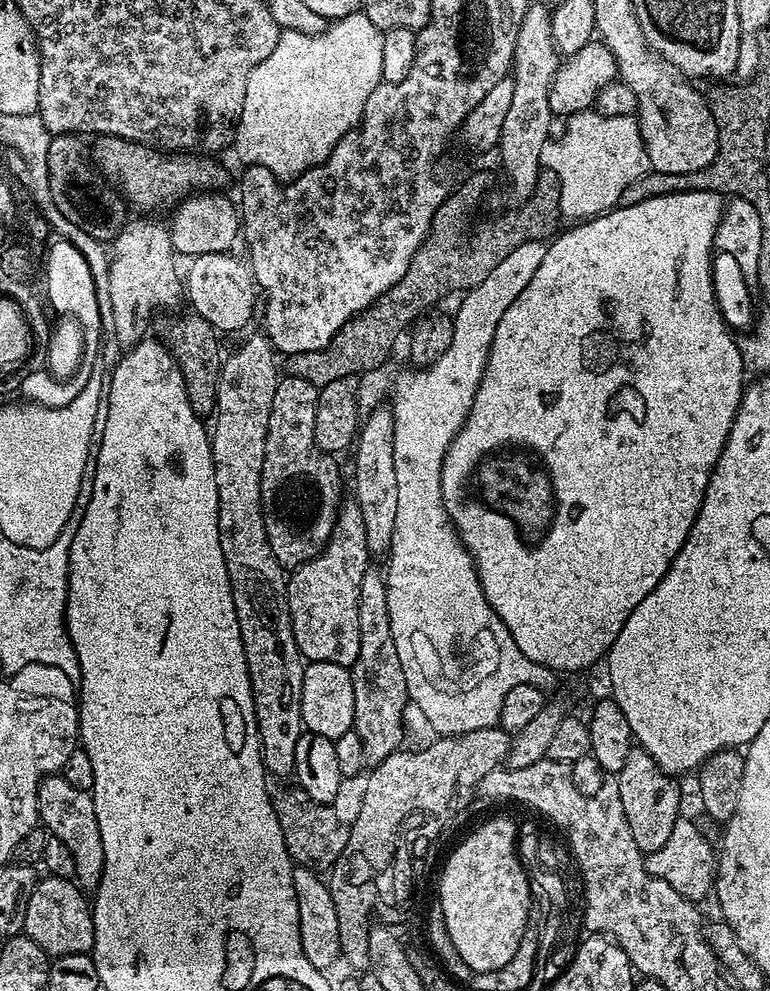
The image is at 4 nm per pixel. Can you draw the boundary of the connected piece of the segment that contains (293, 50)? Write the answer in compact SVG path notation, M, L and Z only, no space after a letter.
M363 11L352 12L349 16L343 16L341 20L331 21L319 36L287 30L281 31L278 46L274 46L274 50L270 50L270 58L266 58L266 62L258 62L258 66L254 66L254 70L250 70L250 78L246 78L246 102L242 102L242 114L236 124L234 141L234 149L236 148L237 154L244 159L243 163L264 166L278 178L301 176L307 168L313 168L314 165L322 163L332 153L334 146L338 146L341 138L359 125L366 106L366 98L370 98L370 94L374 94L374 90L383 81L383 36L384 33L378 26L374 26L374 22L370 22L370 18L364 16Z

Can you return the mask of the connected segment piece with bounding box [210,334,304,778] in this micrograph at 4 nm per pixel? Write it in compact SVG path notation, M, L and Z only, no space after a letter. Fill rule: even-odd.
M259 335L242 341L229 356L227 353L223 357L214 409L216 425L211 425L210 439L214 482L218 482L222 558L226 558L226 574L230 574L234 610L238 614L242 646L250 670L264 770L269 777L276 778L291 777L296 771L294 746L298 746L302 731L300 707L304 664L292 633L286 572L270 550L260 509L262 458L266 454L266 430L270 426L278 371L271 342L267 335Z

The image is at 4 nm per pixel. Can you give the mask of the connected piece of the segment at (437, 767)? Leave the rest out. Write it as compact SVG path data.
M483 728L470 730L461 736L440 736L433 744L420 748L417 752L397 750L389 754L380 764L375 765L367 773L368 781L364 784L364 793L360 796L360 809L356 812L356 821L351 821L348 829L348 841L330 869L326 883L332 892L334 909L338 916L338 938L340 939L340 956L352 968L367 969L370 965L368 953L368 929L372 916L372 907L376 904L376 875L379 872L387 873L391 869L393 860L398 851L397 841L401 838L404 820L421 808L435 809L439 812L448 812L452 818L458 817L460 811L477 795L482 778L490 774L495 768L501 767L508 759L508 751L512 745L512 736L503 728Z

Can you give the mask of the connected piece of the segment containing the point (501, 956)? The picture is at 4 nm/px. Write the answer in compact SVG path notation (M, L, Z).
M496 816L480 824L452 853L440 872L438 901L459 957L473 973L499 970L518 953L534 896L518 851L517 821Z

